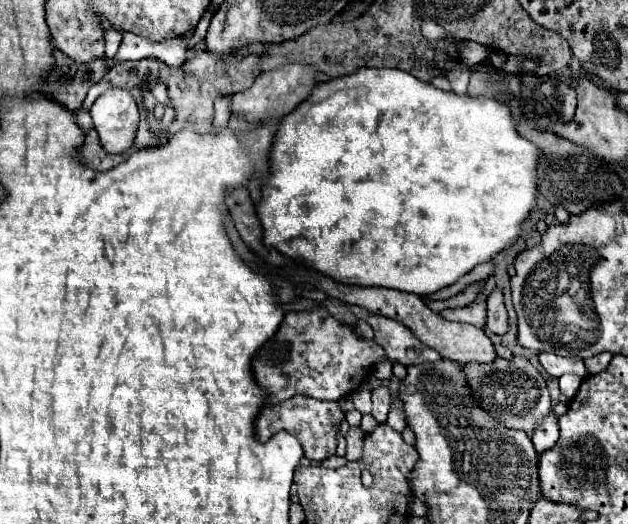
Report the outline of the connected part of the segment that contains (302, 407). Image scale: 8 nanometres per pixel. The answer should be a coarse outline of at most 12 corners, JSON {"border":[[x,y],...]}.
{"border":[[294,396],[266,404],[258,440],[280,428],[300,440],[306,458],[336,452],[338,402]]}

